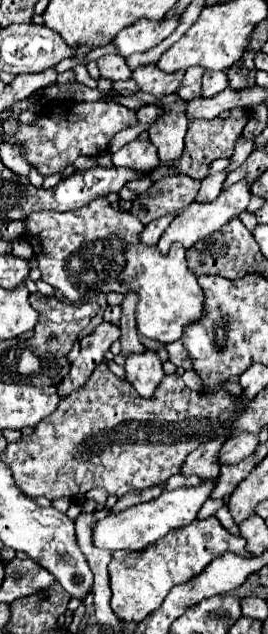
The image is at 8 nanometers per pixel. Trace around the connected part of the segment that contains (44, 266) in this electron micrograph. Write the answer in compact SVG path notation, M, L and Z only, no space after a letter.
M117 193L106 197L75 211L39 211L25 219L27 231L23 237L35 251L41 279L53 285L71 303L91 299L95 293L137 293L139 333L161 343L181 339L183 329L203 313L203 291L197 277L187 269L185 249L173 243L169 253L161 255L157 247L143 245L139 241L145 229L143 223L127 211L113 209L111 203L120 201Z

